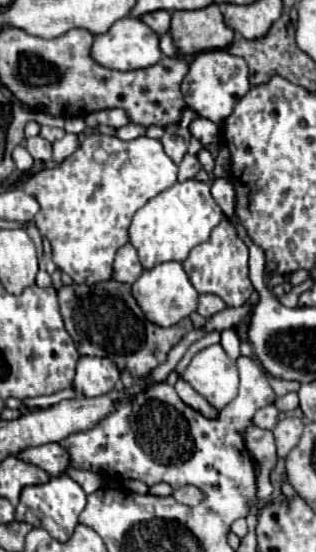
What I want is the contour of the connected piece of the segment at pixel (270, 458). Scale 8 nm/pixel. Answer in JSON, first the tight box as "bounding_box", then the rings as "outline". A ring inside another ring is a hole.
{"bounding_box":[245,426,279,498],"outline":[[[249,426],[245,430],[245,444],[259,468],[259,476],[257,476],[257,488],[259,488],[259,496],[261,498],[269,498],[273,494],[273,484],[271,484],[271,470],[275,468],[279,456],[277,456],[277,448],[275,448],[275,438],[271,430],[261,430],[257,426]]]}

